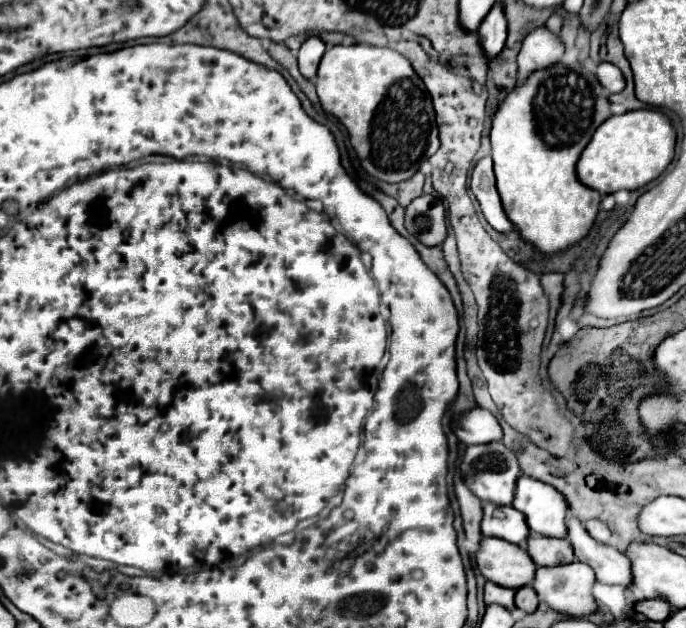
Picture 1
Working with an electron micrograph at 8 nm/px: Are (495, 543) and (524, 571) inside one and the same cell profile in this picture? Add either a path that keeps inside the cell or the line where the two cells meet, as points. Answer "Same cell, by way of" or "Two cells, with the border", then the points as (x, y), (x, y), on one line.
Same cell, by way of (506, 563)

